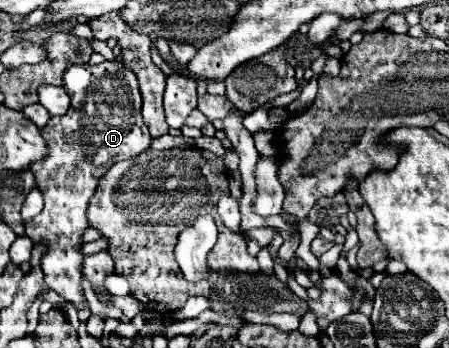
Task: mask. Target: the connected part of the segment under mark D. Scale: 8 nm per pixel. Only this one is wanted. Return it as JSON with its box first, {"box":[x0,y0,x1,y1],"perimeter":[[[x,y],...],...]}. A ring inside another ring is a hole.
{"box":[26,61,152,307],"perimeter":[[[120,61],[72,65],[68,69],[68,79],[64,73],[64,89],[72,105],[66,115],[50,117],[48,125],[42,129],[42,137],[48,143],[48,157],[30,167],[44,197],[44,209],[26,223],[26,235],[34,243],[46,243],[40,267],[48,289],[54,289],[78,307],[86,303],[82,291],[82,233],[90,227],[86,215],[88,201],[102,173],[114,161],[124,161],[146,151],[152,143],[152,135],[140,113],[138,81]]]}

